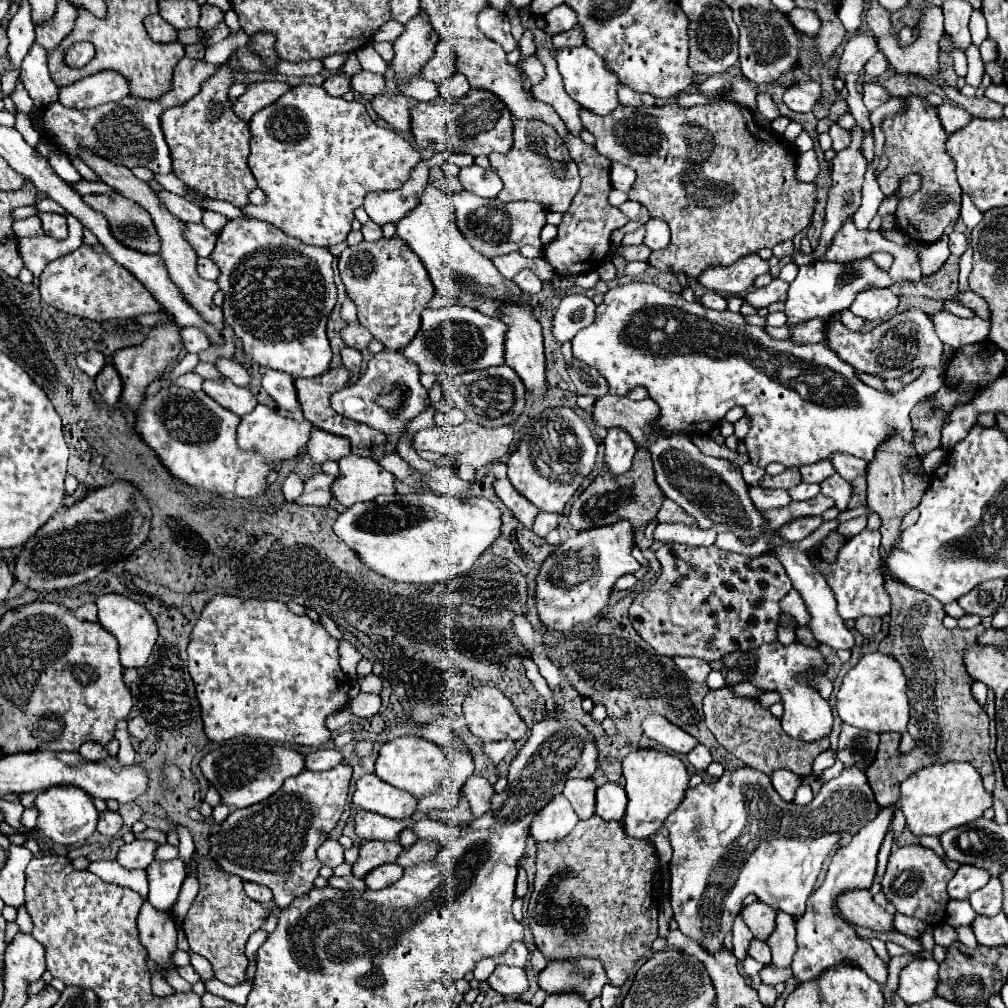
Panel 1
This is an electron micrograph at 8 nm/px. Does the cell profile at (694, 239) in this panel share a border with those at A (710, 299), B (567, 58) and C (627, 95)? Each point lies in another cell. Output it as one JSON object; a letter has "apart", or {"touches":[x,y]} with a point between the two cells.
{"A":"apart","B":{"touches":[596,113]},"C":{"touches":[637,106]}}

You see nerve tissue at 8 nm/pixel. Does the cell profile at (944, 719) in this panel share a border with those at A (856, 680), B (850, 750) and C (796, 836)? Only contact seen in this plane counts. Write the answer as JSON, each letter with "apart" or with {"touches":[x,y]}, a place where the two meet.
{"A":{"touches":[906,683]},"B":{"touches":[875,754]},"C":{"touches":[872,791]}}

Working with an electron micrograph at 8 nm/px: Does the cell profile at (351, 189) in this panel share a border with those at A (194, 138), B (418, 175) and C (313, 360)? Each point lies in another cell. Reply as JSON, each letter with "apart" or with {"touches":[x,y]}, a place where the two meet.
{"A":{"touches":[248,155]},"B":{"touches":[392,189]},"C":{"touches":[289,235]}}

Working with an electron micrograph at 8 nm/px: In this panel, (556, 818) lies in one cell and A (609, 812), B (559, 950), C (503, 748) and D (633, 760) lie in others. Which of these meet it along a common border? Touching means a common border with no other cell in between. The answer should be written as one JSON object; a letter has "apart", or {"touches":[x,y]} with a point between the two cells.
{"A":"apart","B":{"touches":[560,839]},"C":"apart","D":"apart"}

